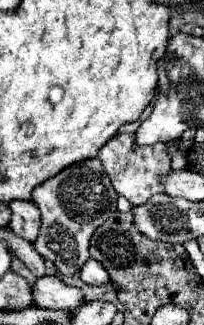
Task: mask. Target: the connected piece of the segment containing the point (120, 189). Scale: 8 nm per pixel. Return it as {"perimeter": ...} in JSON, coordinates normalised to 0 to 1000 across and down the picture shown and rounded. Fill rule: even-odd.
{"perimeter":[[[574,412],[485,462],[475,480],[485,492],[505,492],[515,529],[534,535],[574,597],[613,603],[642,628],[701,628],[711,615],[730,615],[730,603],[799,591],[779,548],[838,517],[838,486],[809,468],[809,443],[681,449],[662,437],[662,412]]]}

